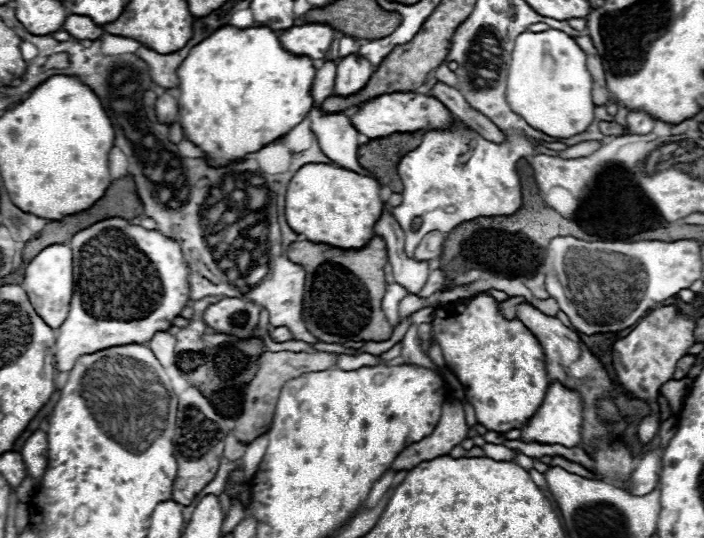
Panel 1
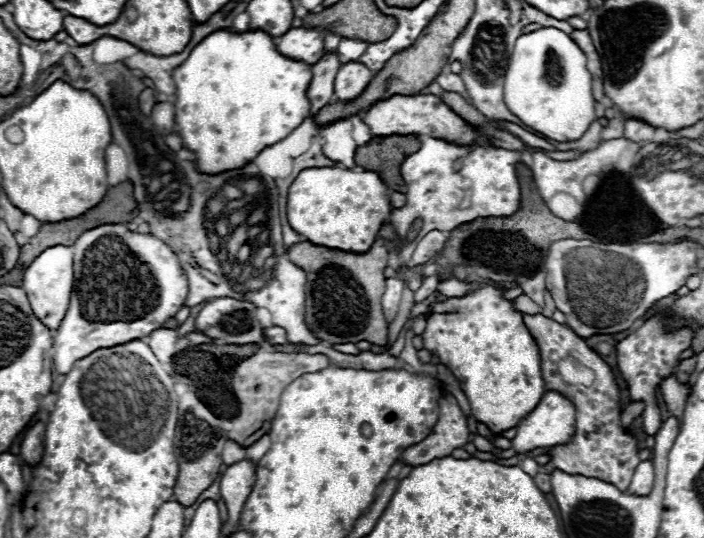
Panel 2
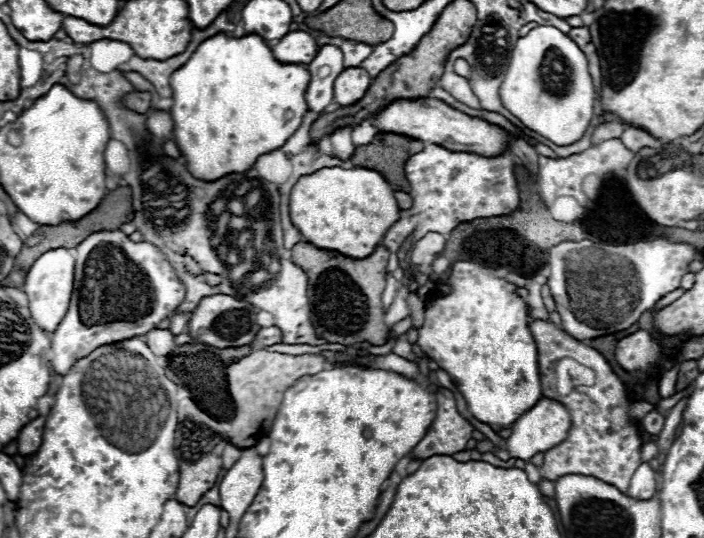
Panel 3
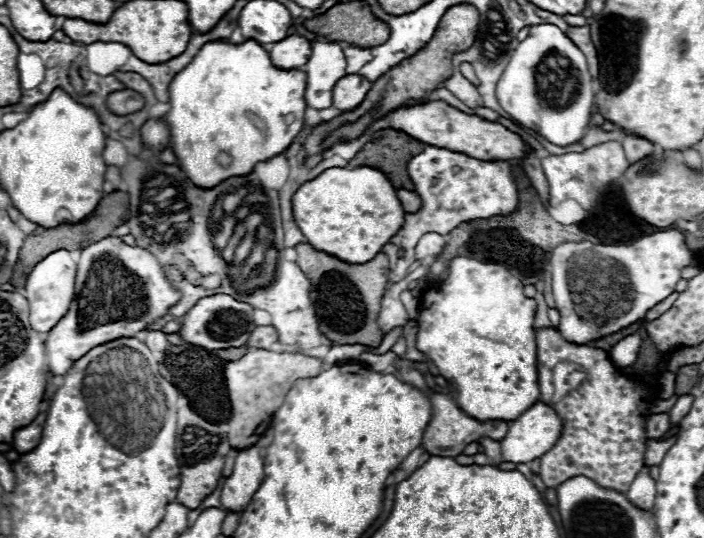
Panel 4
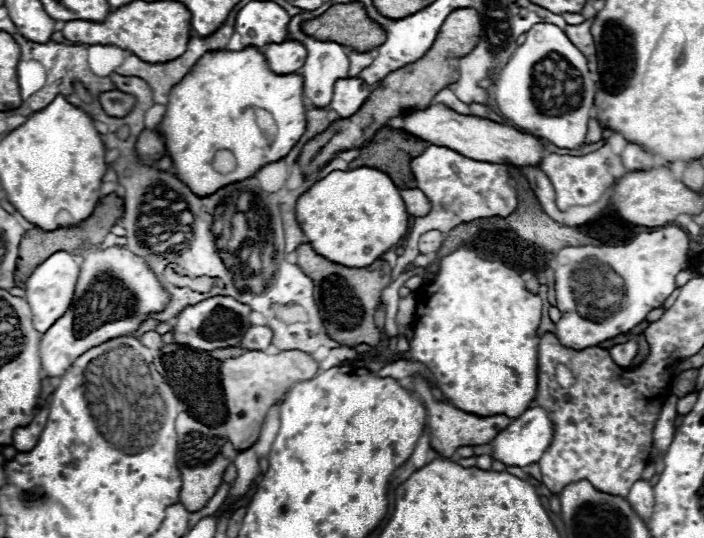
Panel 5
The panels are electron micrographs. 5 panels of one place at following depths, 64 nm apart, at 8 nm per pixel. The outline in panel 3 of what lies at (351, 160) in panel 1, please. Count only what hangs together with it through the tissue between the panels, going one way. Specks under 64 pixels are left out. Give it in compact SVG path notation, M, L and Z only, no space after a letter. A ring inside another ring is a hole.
M350 128L336 130L330 136L330 142L334 146L334 156L338 156L342 160L350 160L350 156L354 154L354 144L352 144L352 138L350 138Z

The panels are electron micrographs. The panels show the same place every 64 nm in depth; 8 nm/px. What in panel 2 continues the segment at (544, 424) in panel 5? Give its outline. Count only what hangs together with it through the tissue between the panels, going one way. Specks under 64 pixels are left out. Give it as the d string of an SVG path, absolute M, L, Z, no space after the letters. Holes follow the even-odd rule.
M546 392L538 406L516 426L516 436L510 440L512 448L528 456L534 448L566 444L574 434L574 420L574 404L558 392Z

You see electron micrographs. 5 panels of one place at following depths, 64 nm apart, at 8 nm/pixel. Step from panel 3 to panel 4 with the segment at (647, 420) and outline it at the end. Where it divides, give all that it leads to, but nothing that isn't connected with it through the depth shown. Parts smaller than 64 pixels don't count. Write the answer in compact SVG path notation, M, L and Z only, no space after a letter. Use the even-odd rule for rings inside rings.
M662 412L662 414L654 414L648 418L648 426L646 432L652 440L664 440L666 434L670 430L670 414Z

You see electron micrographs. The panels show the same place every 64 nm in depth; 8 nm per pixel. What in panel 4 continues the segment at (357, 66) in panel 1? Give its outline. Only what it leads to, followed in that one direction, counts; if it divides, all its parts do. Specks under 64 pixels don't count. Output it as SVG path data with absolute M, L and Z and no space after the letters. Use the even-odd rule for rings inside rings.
M346 74L334 84L334 102L332 106L338 108L340 112L354 110L368 94L372 84L360 76L360 74Z

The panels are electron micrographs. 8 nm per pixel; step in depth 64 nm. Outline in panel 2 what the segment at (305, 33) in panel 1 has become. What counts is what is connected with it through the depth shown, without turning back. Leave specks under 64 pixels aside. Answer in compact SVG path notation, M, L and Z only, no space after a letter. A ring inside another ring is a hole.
M290 28L284 36L276 40L276 48L282 56L300 60L306 64L314 64L324 54L324 36L320 30L306 28Z

